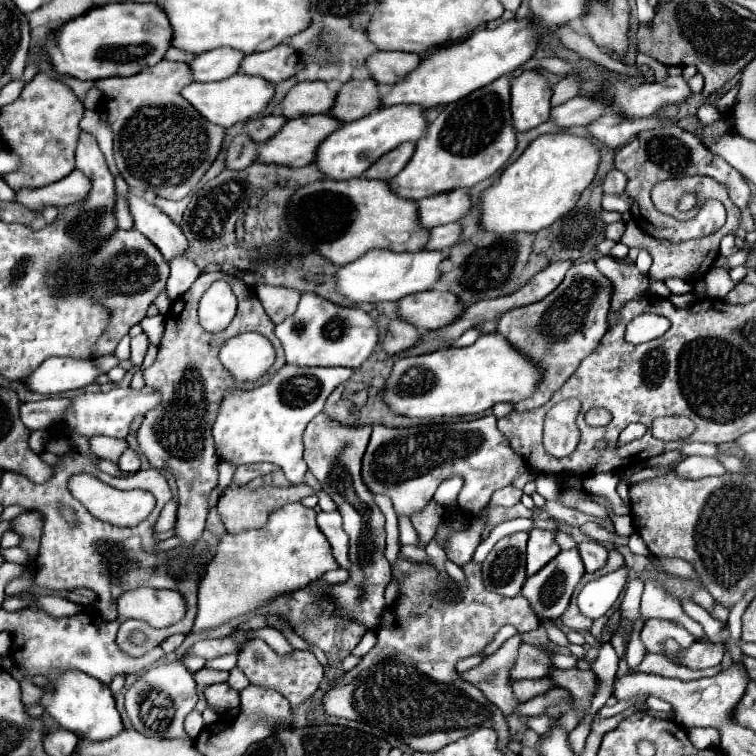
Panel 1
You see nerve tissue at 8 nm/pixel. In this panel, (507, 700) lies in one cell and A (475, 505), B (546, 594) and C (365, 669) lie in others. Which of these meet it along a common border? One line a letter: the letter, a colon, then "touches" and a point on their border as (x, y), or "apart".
A: apart
B: apart
C: touches (483, 693)

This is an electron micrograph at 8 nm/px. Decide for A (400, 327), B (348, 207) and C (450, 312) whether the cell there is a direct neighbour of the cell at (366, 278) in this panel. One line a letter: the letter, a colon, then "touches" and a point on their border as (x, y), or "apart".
A: apart
B: touches (382, 248)
C: touches (413, 294)

